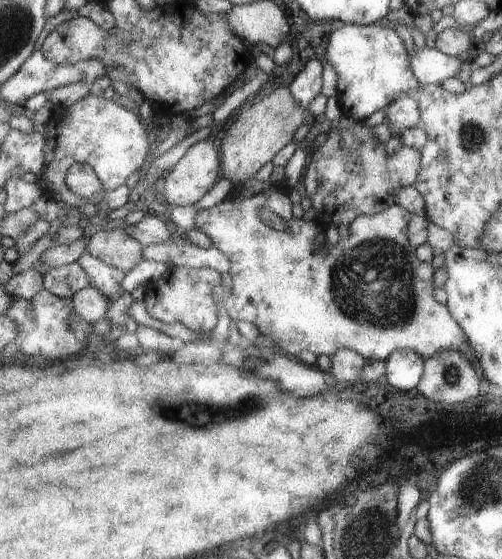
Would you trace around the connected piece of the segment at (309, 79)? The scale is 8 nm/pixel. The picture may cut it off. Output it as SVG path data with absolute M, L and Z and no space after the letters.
M316 58L310 59L289 84L292 95L300 102L300 105L303 105L303 108L308 113L308 121L304 124L315 121L308 107L321 94L324 79L323 62Z

